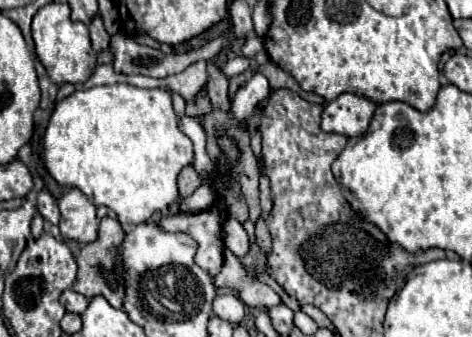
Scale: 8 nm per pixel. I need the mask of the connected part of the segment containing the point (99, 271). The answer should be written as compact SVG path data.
M104 217L100 221L100 229L98 229L98 239L94 243L88 243L80 249L76 263L78 263L78 275L76 281L72 285L74 291L82 293L84 297L96 297L96 295L104 295L108 299L108 303L112 307L122 307L124 301L124 291L126 291L126 279L124 279L124 263L118 257L118 245L124 241L124 231L120 227L120 223L112 217Z

